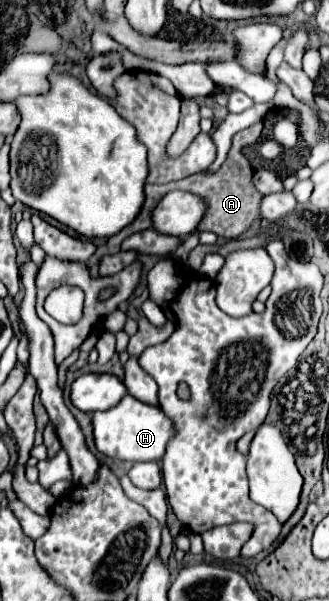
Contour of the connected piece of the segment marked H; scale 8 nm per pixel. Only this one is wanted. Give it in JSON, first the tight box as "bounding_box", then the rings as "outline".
{"bounding_box":[92,395,174,461],"outline":[[[126,395],[116,407],[92,415],[96,447],[102,455],[124,461],[162,461],[168,441],[174,437],[174,421],[158,405],[148,405]]]}

